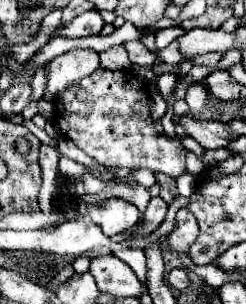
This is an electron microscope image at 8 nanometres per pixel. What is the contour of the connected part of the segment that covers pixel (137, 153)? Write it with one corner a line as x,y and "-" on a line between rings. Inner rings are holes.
98,68
90,78
80,80
76,86
70,86
64,92
64,98
56,102
56,126
64,136
78,134
78,140
72,140
80,150
84,150
90,158
94,158
98,164
106,168
148,168
154,172
164,172
168,176
182,176
186,172
186,148
182,146
182,140
176,136
168,136
166,132
158,132
150,106
148,106
148,88
144,82
136,78
136,74
130,74
130,70
106,70

